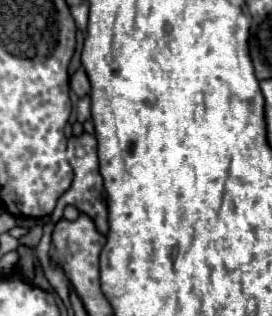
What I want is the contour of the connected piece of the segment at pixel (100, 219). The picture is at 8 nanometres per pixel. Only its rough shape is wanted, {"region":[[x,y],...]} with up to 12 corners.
{"region":[[71,135],[71,189],[61,197],[107,233],[107,201],[93,135]]}

